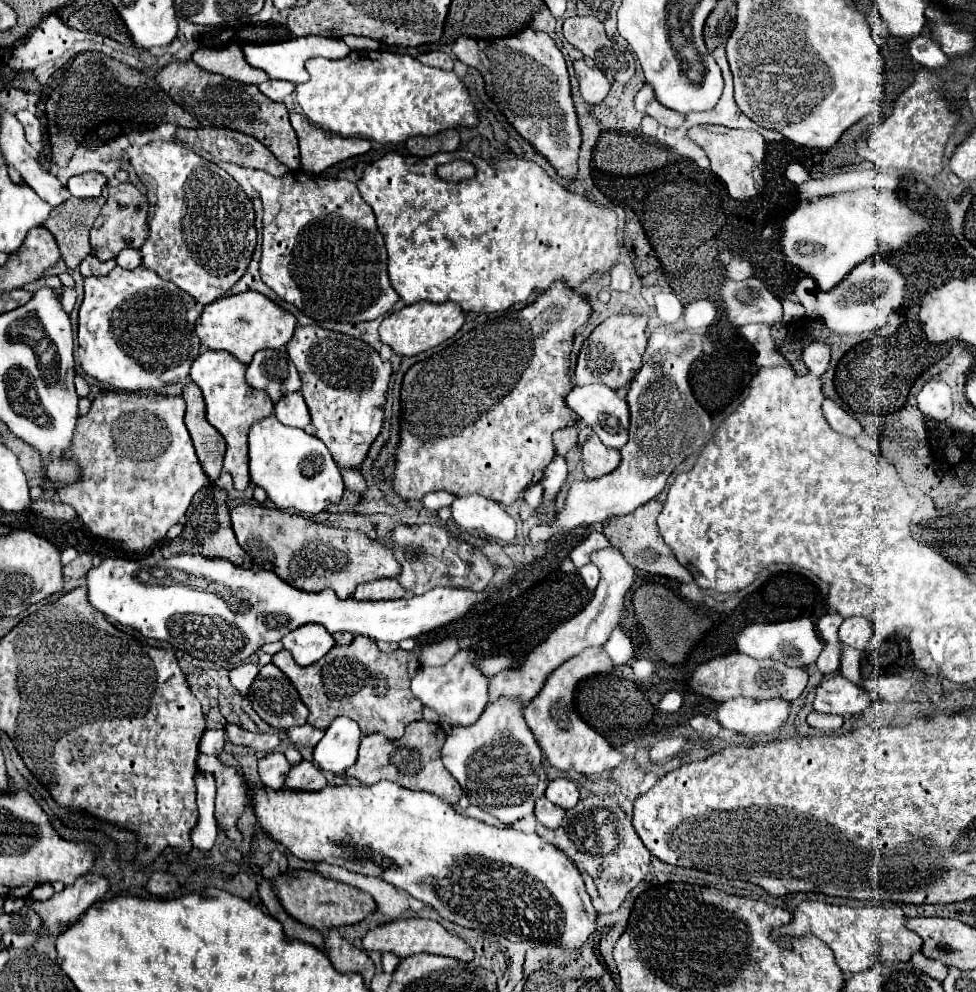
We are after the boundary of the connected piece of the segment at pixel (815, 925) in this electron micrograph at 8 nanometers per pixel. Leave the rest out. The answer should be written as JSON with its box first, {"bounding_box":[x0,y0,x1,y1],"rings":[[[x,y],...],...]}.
{"bounding_box":[771,902,921,974],"rings":[[[801,902],[793,914],[793,920],[787,926],[775,928],[771,932],[771,938],[783,948],[791,948],[787,938],[801,938],[807,934],[817,936],[833,950],[835,962],[845,974],[867,970],[875,962],[885,960],[907,962],[915,952],[921,950],[919,936],[905,926],[905,914],[901,907],[884,902],[864,902],[862,907],[856,908],[821,902]]]}

